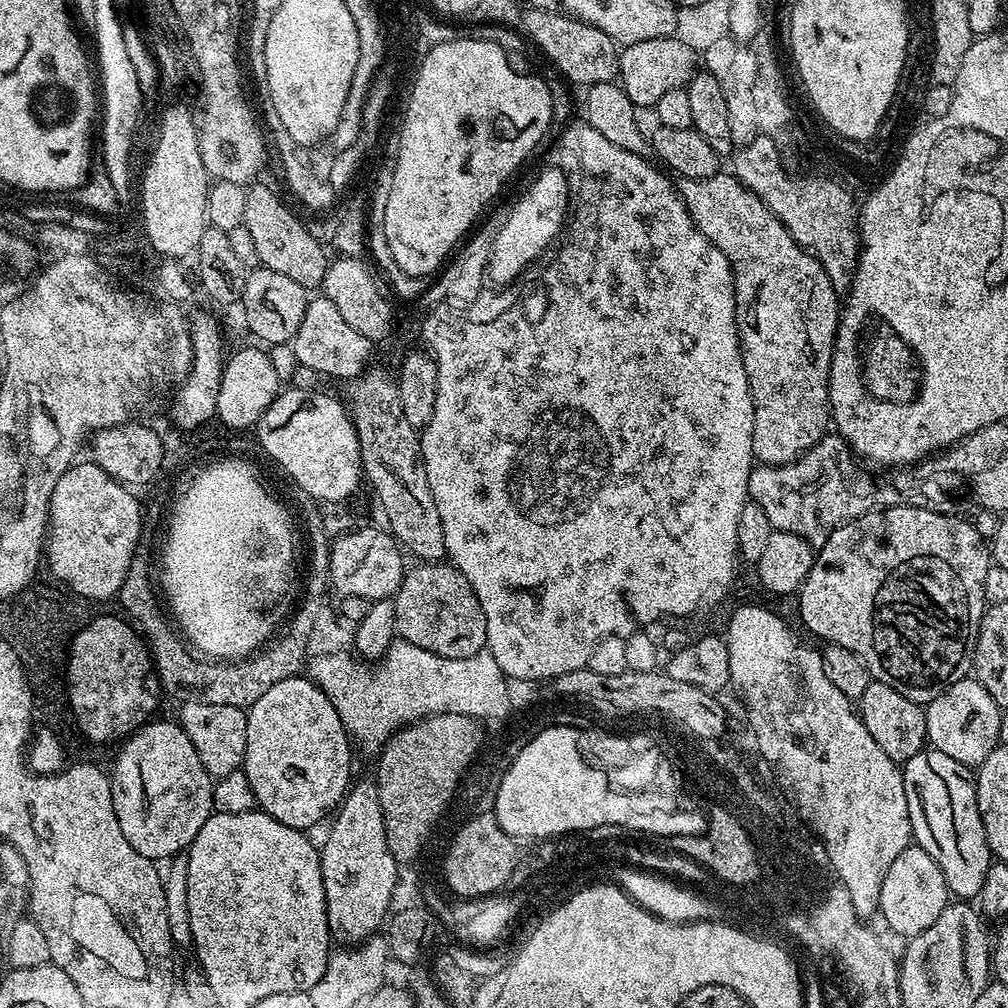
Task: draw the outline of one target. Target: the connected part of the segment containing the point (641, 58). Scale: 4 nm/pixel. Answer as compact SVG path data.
M658 37L629 44L619 53L618 84L637 106L654 106L667 91L683 88L697 71L697 53L681 39Z

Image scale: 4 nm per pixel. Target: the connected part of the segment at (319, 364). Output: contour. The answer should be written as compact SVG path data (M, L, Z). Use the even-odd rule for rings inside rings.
M320 294L309 299L308 309L302 318L302 326L298 326L296 336L290 341L290 349L296 355L295 363L297 365L304 364L306 367L314 367L316 370L324 373L325 377L332 378L337 376L340 380L351 381L353 378L360 375L369 367L368 359L372 356L373 341L366 339L362 334L358 334L358 330L352 329L346 322L346 318L342 318L338 308L332 302Z

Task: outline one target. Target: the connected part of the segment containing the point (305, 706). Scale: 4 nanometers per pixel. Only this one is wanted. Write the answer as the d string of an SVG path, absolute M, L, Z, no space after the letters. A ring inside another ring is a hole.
M301 674L286 678L282 682L274 682L274 686L270 686L270 690L266 690L266 694L262 694L262 698L258 698L258 702L254 702L252 707L247 709L246 715L248 729L244 764L252 775L250 783L253 792L260 794L265 788L272 800L284 800L289 792L296 799L295 827L308 830L311 824L318 823L328 811L331 813L339 805L350 787L350 737L338 718L338 710L333 706L331 698L317 684L312 683L307 675Z

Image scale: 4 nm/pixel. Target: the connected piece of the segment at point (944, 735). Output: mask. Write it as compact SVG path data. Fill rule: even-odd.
M957 678L932 700L922 716L926 740L933 744L941 757L949 756L960 764L979 766L998 746L1002 709L975 678Z

